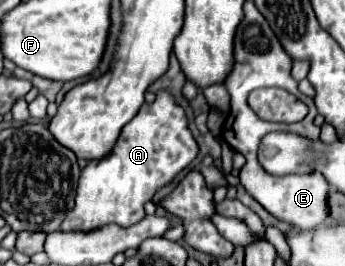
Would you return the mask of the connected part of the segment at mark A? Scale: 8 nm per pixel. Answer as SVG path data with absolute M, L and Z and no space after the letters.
M158 93L154 103L144 103L140 107L140 111L136 113L136 117L124 125L124 129L120 131L120 137L114 145L114 149L100 161L90 161L82 173L80 173L80 181L78 181L78 193L76 193L76 207L66 215L66 219L60 225L60 231L94 231L100 229L104 225L120 225L120 227L130 227L136 225L138 221L142 221L144 213L144 203L150 201L154 197L154 193L168 185L198 153L198 145L188 129L188 119L182 111L182 107L176 105L176 101L166 93Z

